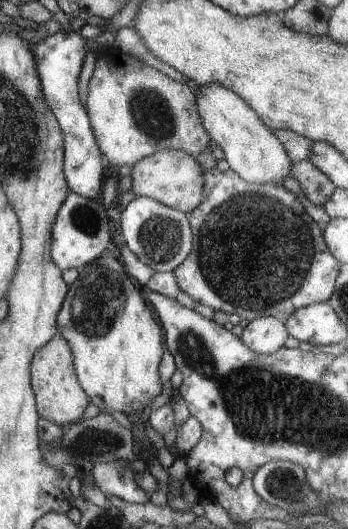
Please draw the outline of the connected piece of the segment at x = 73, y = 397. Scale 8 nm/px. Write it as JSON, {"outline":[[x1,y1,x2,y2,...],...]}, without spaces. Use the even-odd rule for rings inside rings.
{"outline":[[60,334,41,347,31,362,31,386,35,391,39,416,58,426,67,426,82,419,82,414,90,400,82,390,80,380,76,376,73,354,70,345]]}

